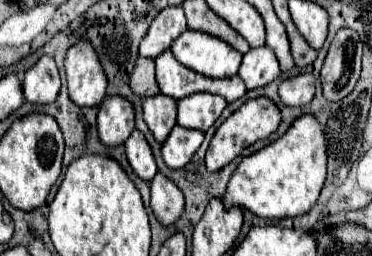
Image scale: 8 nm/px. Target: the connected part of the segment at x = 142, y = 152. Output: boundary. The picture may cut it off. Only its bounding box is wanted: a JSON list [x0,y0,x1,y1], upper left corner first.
[124,130,158,180]

